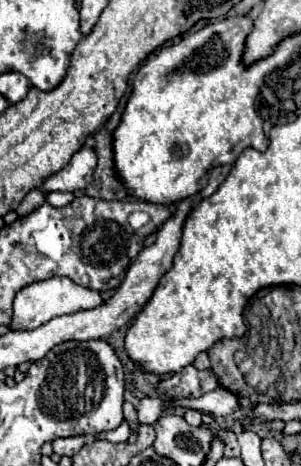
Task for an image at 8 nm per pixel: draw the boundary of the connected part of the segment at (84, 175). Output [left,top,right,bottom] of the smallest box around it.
[38,148,96,192]

